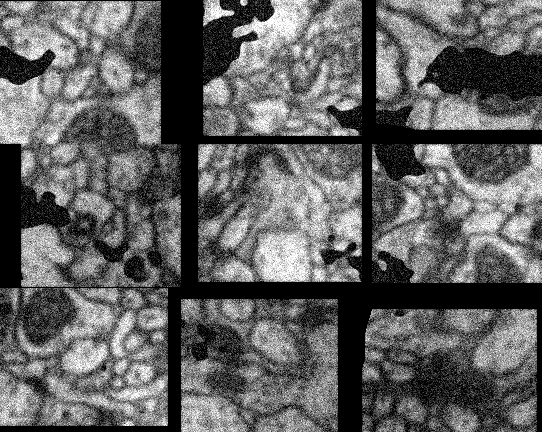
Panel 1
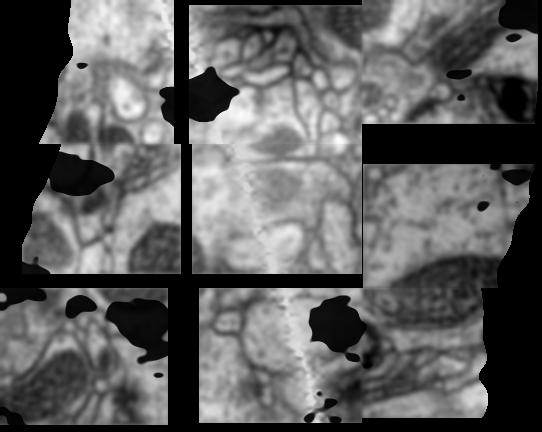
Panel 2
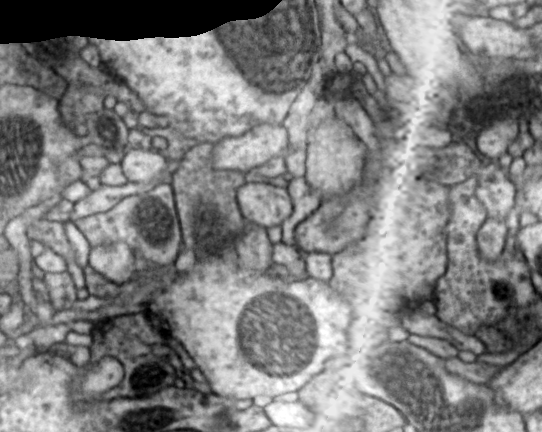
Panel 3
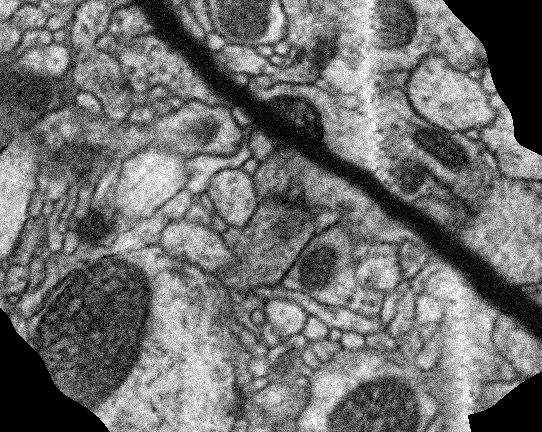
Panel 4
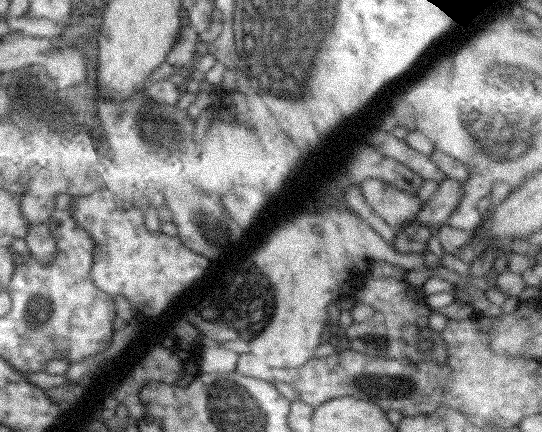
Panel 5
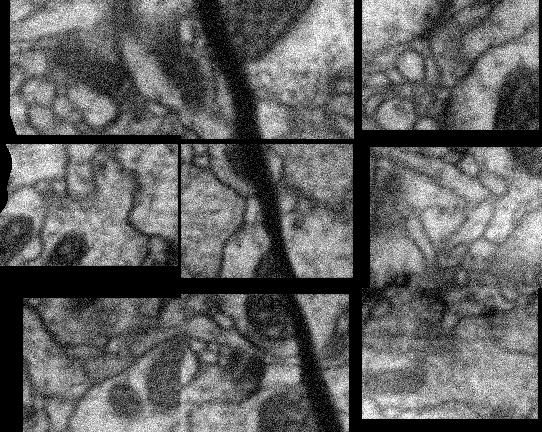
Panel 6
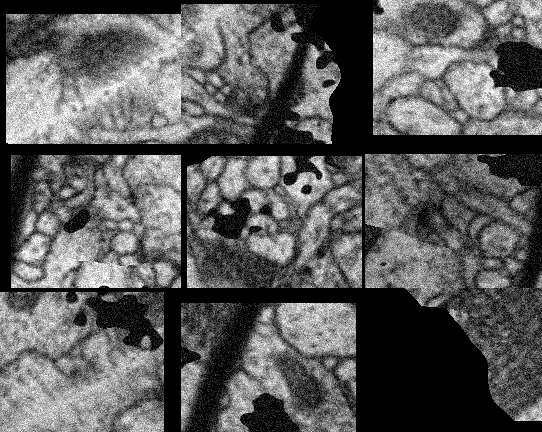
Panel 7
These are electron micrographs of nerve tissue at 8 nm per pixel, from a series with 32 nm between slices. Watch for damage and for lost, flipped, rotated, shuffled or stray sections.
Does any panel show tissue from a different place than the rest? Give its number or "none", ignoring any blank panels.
none

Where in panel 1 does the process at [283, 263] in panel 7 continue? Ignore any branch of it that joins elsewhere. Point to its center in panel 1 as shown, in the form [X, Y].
[462, 422]

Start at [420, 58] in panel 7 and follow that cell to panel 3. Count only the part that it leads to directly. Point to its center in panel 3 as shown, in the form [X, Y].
[305, 201]

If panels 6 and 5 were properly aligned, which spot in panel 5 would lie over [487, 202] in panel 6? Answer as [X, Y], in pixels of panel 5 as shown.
[446, 186]

